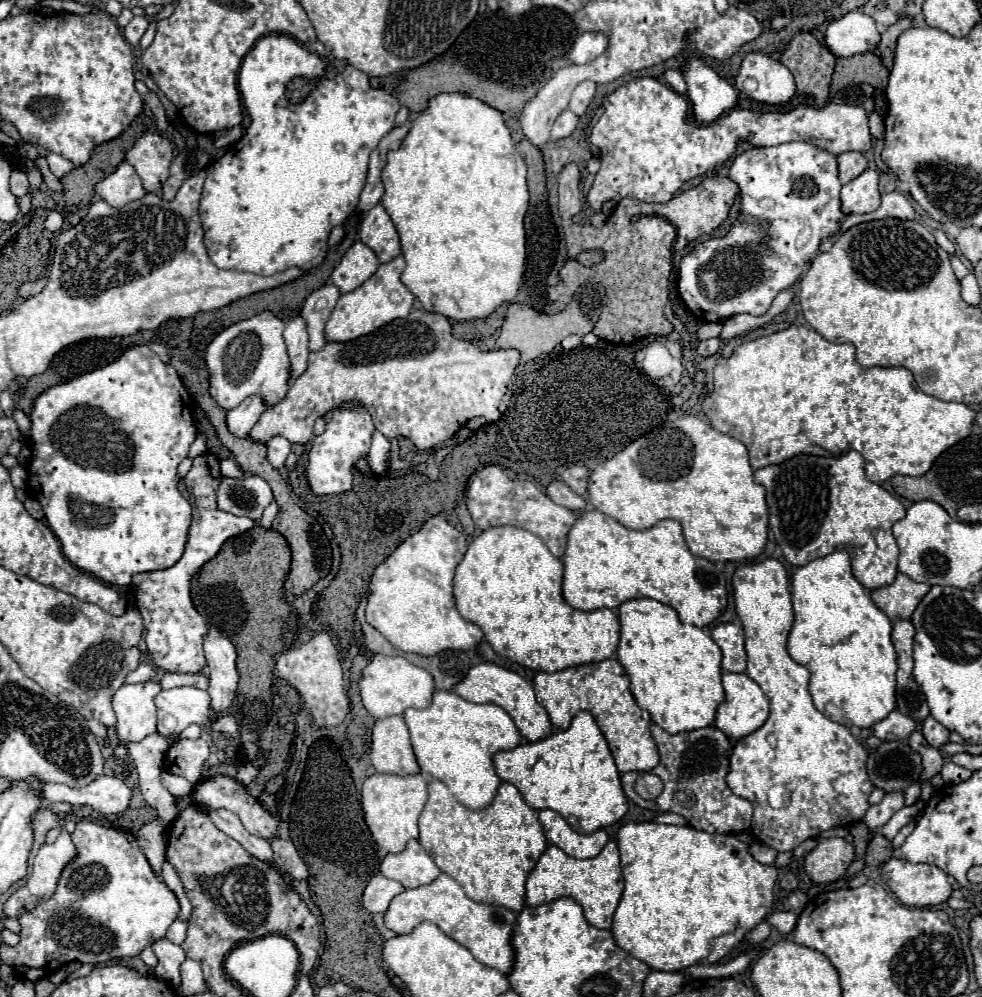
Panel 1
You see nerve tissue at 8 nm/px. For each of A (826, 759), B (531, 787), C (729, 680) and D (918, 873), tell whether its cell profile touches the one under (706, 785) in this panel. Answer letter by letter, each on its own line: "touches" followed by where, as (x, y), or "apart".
A: touches (733, 792)
B: touches (623, 788)
C: touches (723, 732)
D: apart

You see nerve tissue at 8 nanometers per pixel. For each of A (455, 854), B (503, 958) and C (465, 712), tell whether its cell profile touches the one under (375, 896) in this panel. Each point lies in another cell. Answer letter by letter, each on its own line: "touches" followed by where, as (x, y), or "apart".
A: apart
B: touches (391, 900)
C: apart

